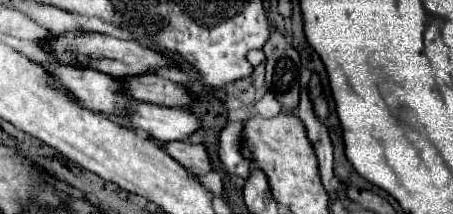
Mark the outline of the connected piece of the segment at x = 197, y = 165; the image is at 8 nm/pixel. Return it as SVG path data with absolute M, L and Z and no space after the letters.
M168 142L166 150L176 162L180 162L186 170L190 170L196 176L202 176L212 170L208 150L202 142Z

